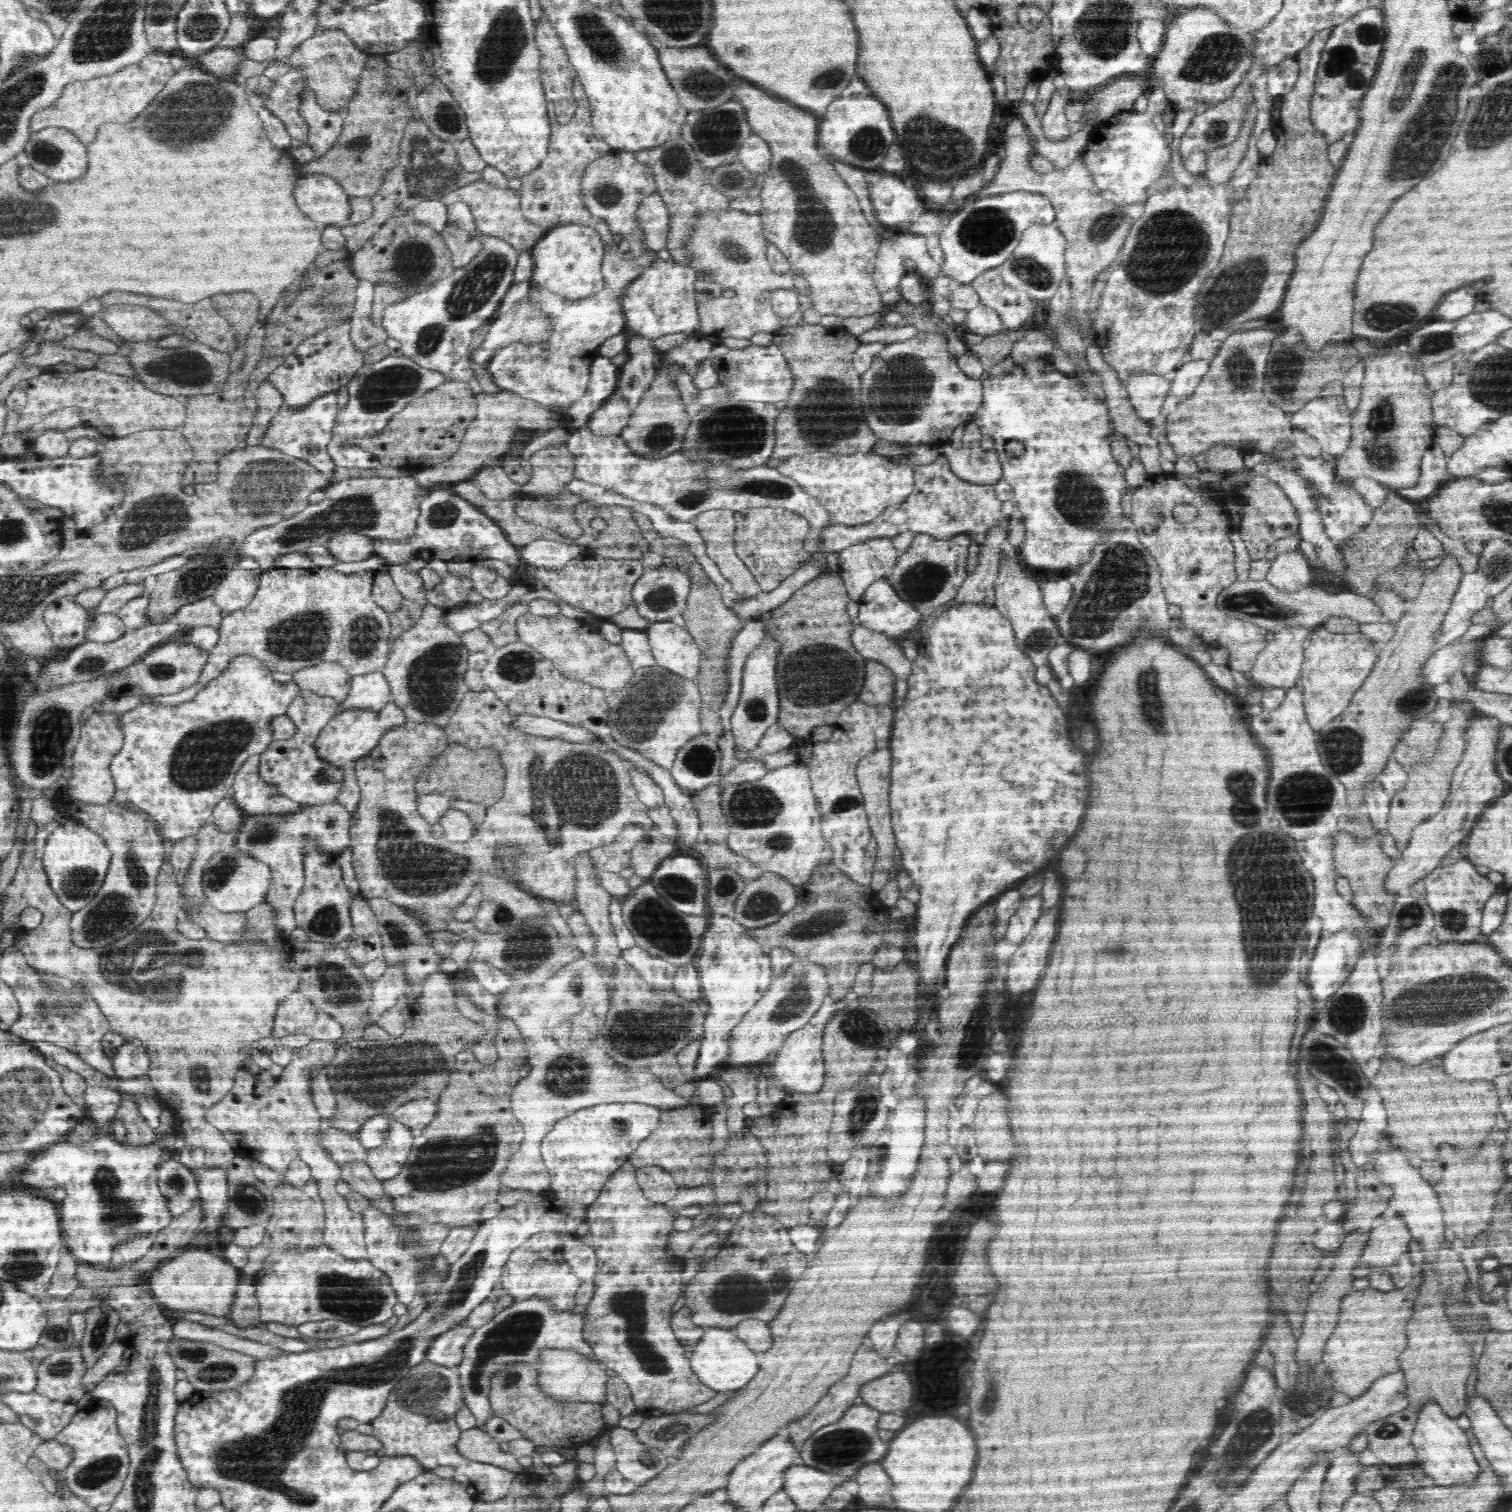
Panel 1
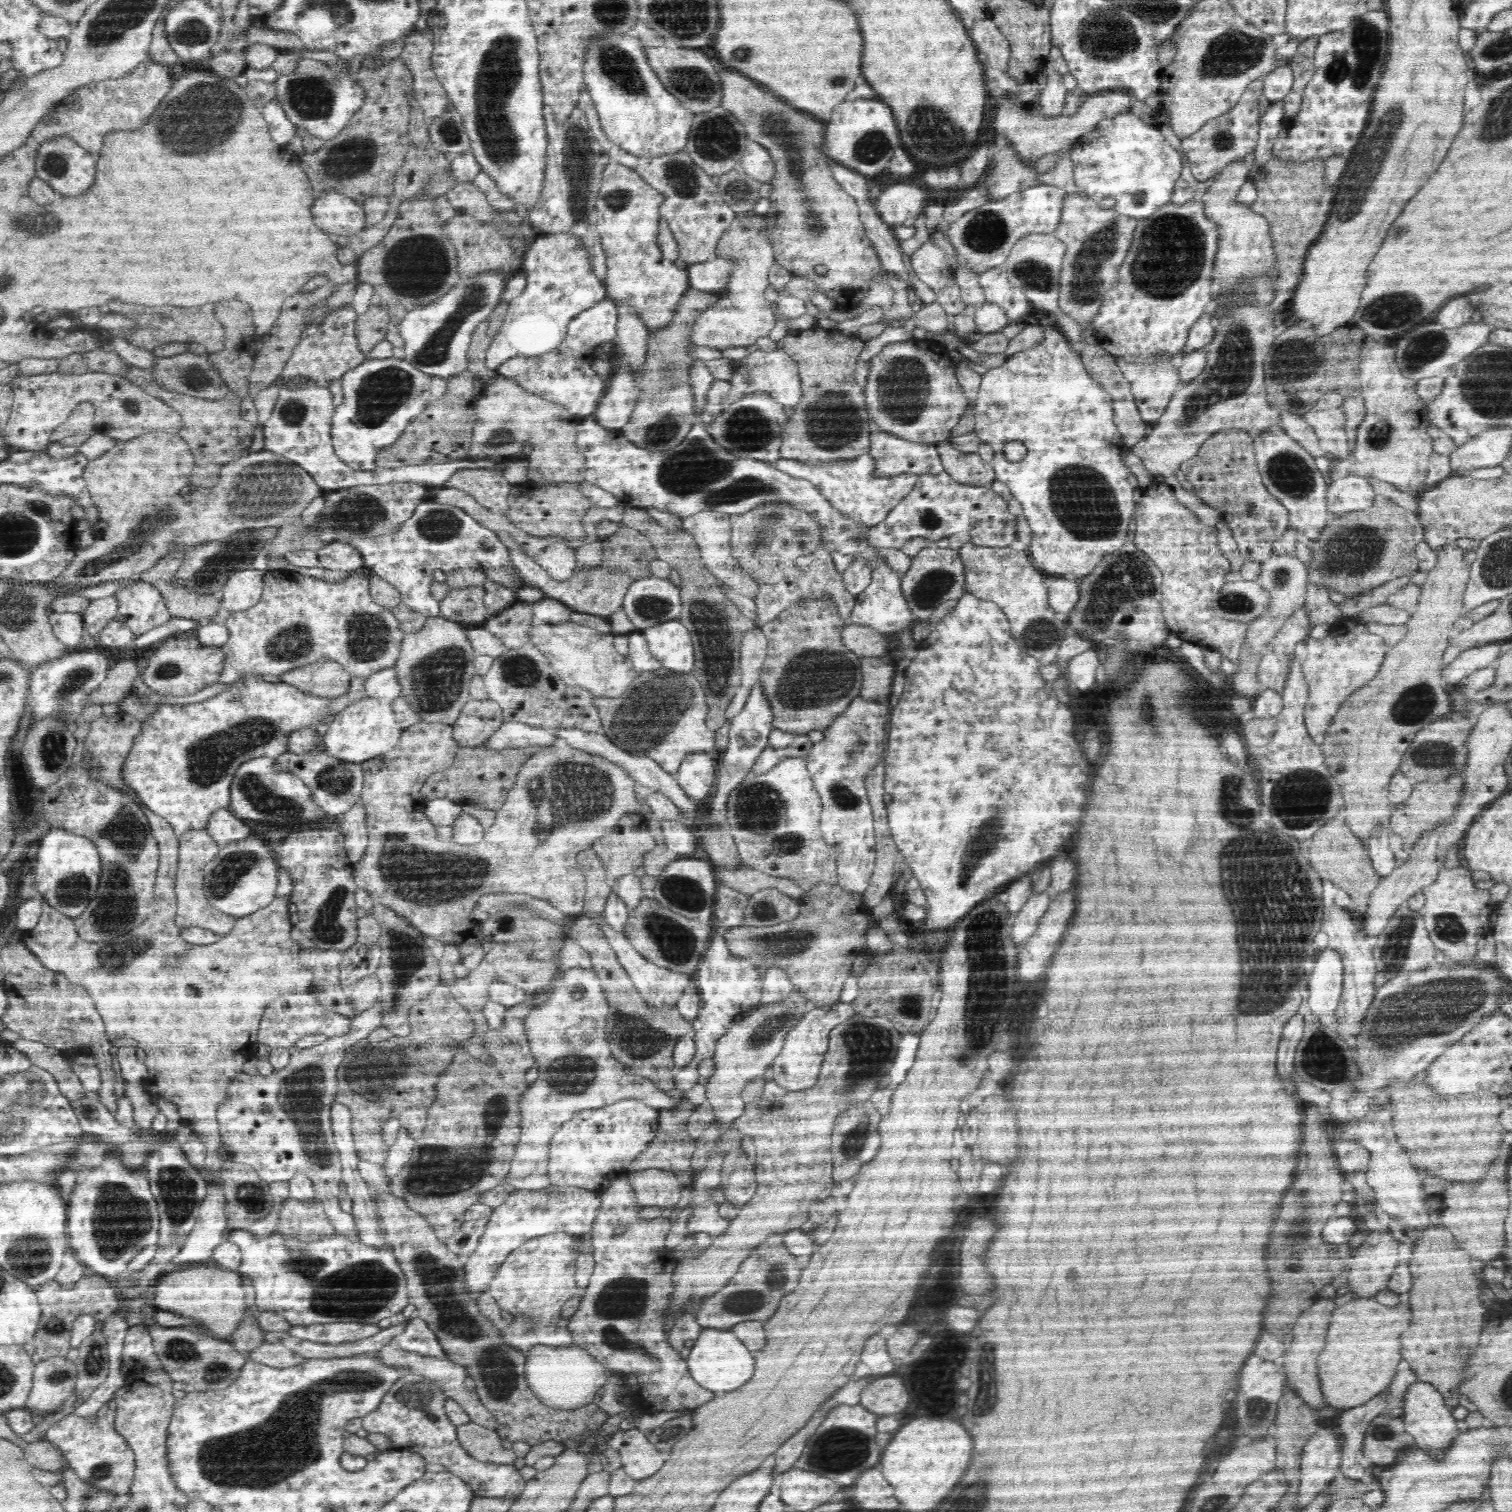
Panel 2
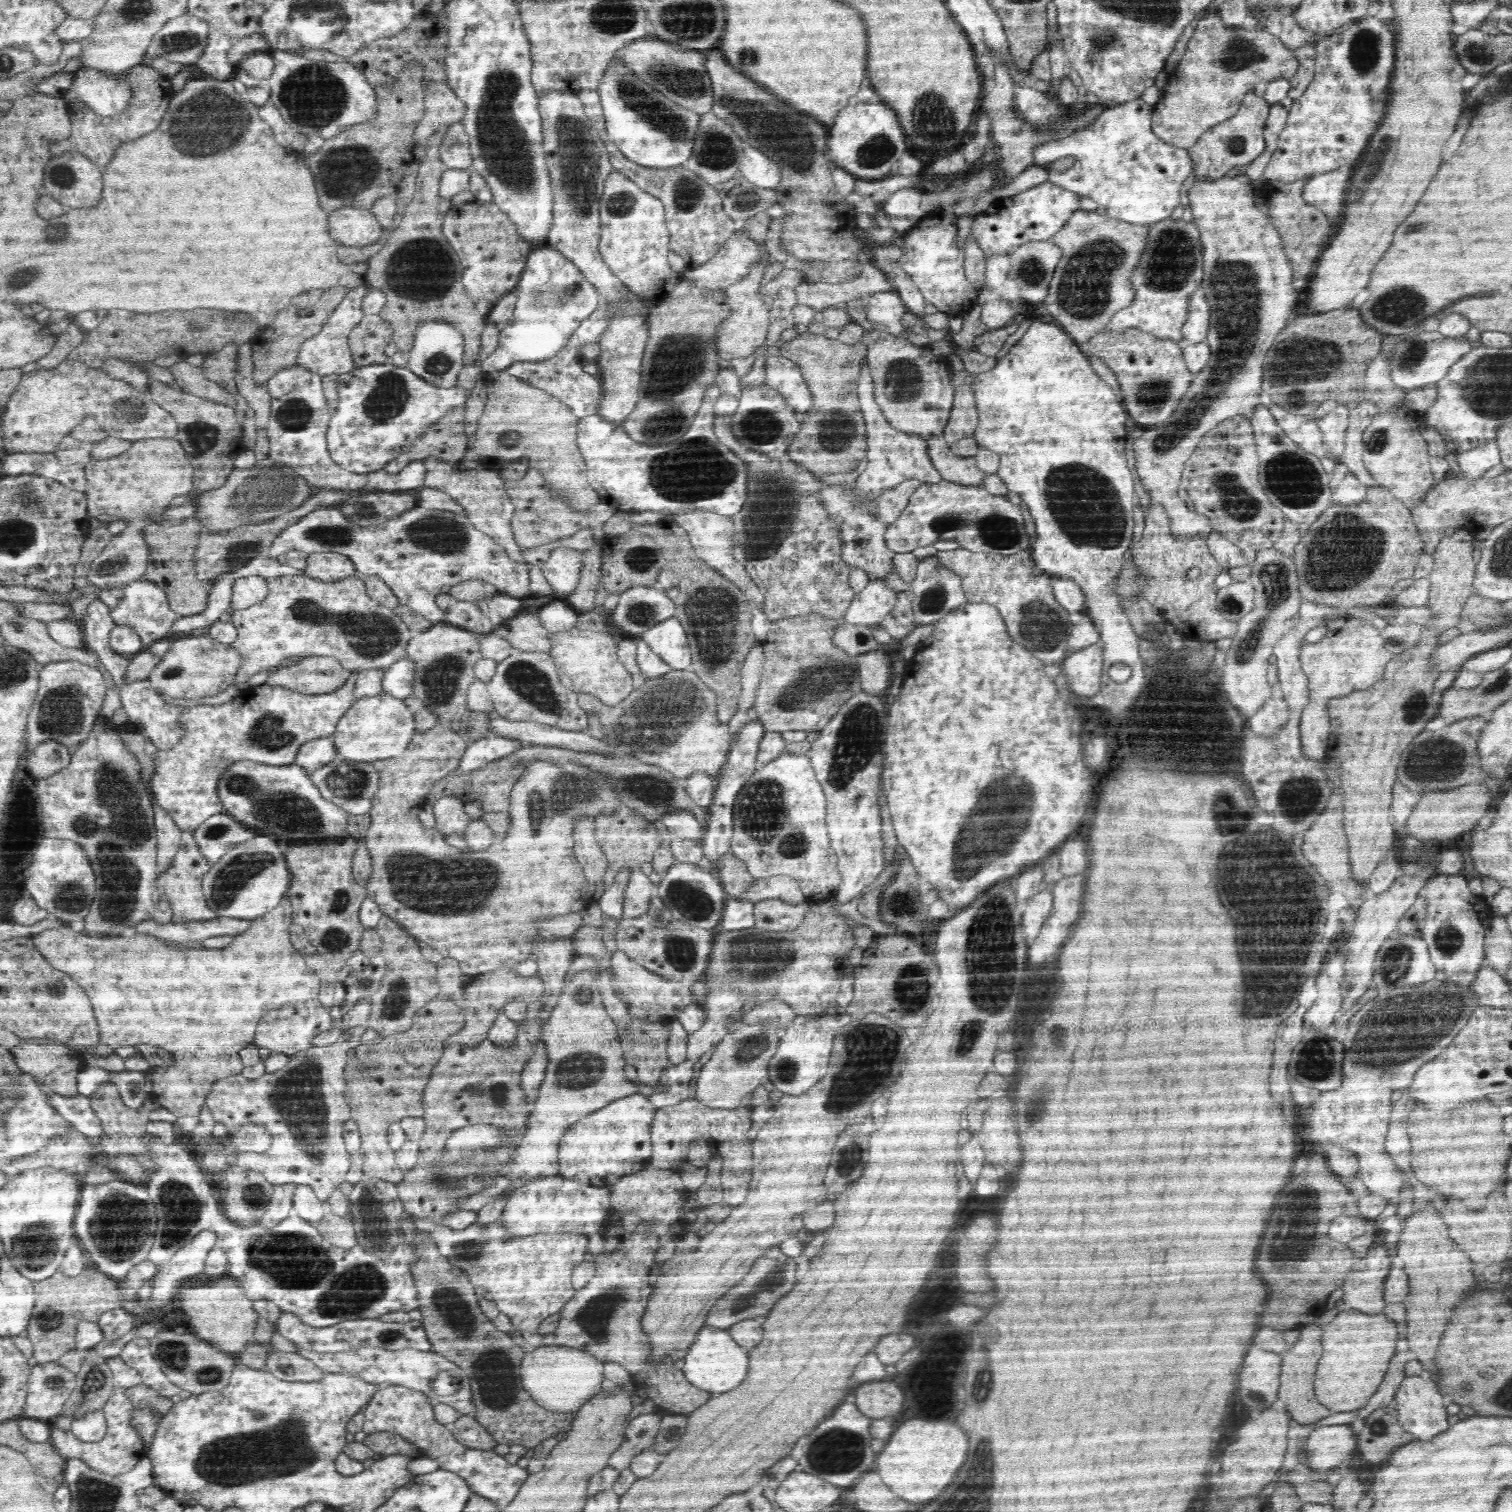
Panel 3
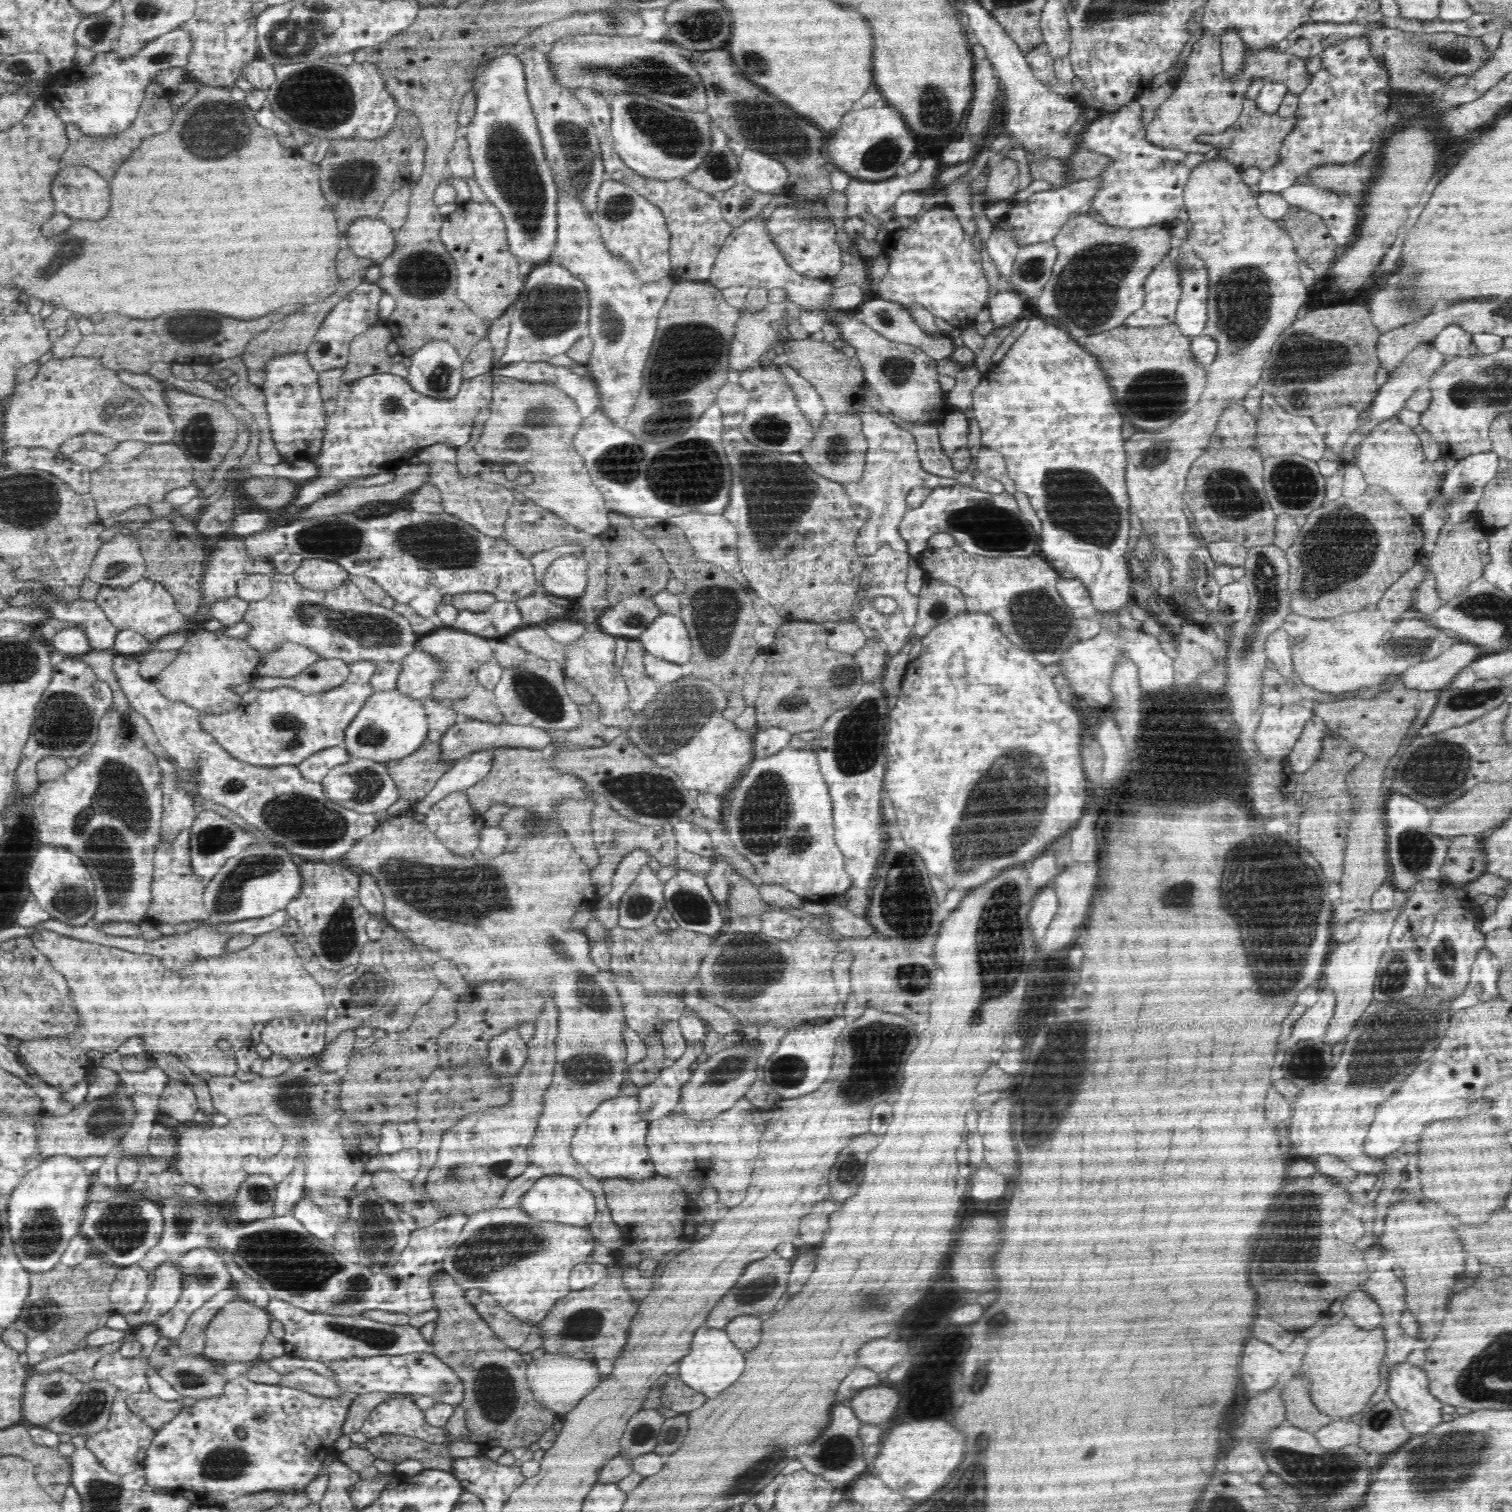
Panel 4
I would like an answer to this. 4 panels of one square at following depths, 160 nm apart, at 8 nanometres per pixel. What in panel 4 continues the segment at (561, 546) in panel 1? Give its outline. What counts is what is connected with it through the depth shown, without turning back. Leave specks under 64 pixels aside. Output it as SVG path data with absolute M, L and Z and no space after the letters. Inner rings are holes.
M566 554L554 560L544 574L543 587L551 595L578 598L586 590L589 564L583 554Z

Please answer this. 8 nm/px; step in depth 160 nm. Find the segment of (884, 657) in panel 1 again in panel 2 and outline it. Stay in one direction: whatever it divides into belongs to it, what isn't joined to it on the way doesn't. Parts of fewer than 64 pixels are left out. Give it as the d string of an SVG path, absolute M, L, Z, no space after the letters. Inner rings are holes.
M858 624L846 625L841 635L844 644L850 648L852 653L860 657L887 657L889 637L884 636L878 630L869 626Z

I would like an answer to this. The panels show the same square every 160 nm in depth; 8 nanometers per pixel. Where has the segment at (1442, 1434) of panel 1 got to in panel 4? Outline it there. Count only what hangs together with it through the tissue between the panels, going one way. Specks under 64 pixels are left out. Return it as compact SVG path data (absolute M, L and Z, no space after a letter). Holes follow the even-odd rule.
M1399 1362L1389 1372L1386 1398L1398 1407L1404 1426L1414 1434L1426 1434L1442 1424L1443 1404L1429 1392L1429 1378L1425 1370L1408 1362Z

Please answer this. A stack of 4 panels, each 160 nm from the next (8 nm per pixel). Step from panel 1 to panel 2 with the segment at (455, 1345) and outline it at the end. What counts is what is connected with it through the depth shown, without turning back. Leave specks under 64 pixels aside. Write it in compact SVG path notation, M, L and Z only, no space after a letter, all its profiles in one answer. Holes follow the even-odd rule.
M414 1315L406 1321L404 1330L390 1342L396 1349L415 1352L425 1357L448 1359L447 1354L438 1344L432 1329L419 1316Z

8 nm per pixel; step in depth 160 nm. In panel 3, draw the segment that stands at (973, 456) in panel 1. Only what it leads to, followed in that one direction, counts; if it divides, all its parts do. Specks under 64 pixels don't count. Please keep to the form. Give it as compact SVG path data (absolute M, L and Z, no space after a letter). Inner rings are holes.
M943 435L928 437L928 454L932 464L944 480L961 485L978 486L983 484L987 472L977 467L972 456L958 456L950 451L950 444Z

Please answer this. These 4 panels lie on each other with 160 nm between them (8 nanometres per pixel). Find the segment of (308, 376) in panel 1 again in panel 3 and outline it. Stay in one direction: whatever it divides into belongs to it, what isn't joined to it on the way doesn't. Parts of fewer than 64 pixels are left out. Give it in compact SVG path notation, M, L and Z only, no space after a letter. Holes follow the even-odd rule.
M366 284L355 287L349 290L342 303L326 319L320 332L302 343L298 358L296 358L296 364L306 367L309 371L315 372L322 377L331 374L341 375L354 369L352 353L349 348L349 336L353 328L360 324L360 320L365 315L362 310L362 303L370 290Z

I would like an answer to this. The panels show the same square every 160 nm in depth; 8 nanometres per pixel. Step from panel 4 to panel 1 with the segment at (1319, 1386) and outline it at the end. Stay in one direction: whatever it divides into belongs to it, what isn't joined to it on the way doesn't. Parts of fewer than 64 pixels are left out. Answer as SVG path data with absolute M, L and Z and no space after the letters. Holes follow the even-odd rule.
M1413 1278L1410 1286L1392 1292L1380 1292L1373 1288L1355 1291L1346 1295L1340 1305L1340 1318L1326 1342L1324 1364L1334 1380L1334 1390L1356 1398L1368 1390L1368 1386L1386 1374L1400 1370L1398 1356L1406 1350L1406 1322L1412 1318L1412 1300L1418 1294L1422 1278Z

